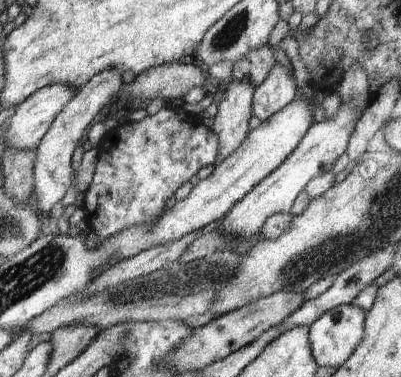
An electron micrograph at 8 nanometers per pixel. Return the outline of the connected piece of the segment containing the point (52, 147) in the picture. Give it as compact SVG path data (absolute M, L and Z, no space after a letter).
M105 69L101 73L94 75L81 87L77 95L65 105L65 109L55 117L55 121L51 123L51 127L35 150L33 196L34 204L39 212L51 215L53 207L63 200L76 176L76 172L73 171L72 167L72 158L76 153L75 147L77 147L79 139L83 137L87 125L93 121L99 111L118 97L118 93L123 86L122 74L117 69Z

